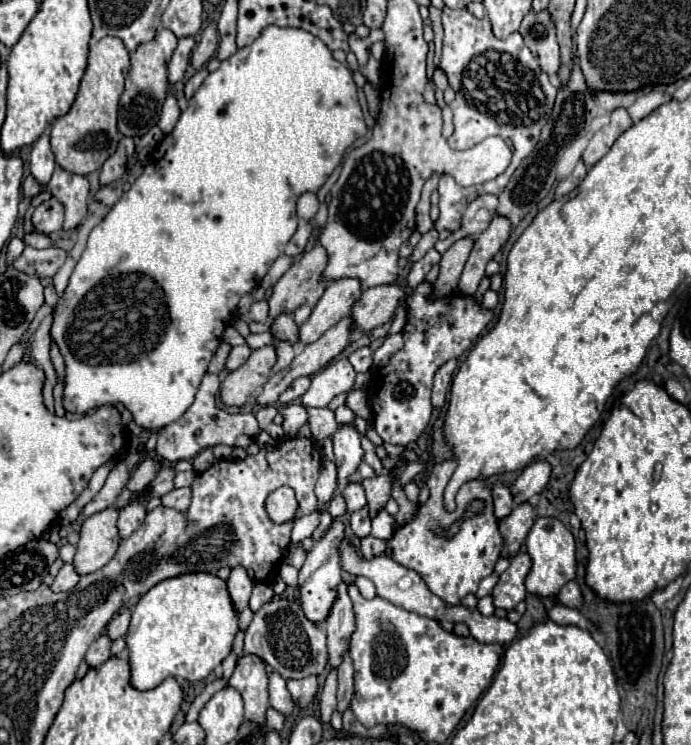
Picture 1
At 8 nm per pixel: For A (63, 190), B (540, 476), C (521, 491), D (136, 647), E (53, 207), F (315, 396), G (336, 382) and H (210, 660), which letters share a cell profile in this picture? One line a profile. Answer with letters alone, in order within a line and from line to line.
A
B C
D H
E
F G

